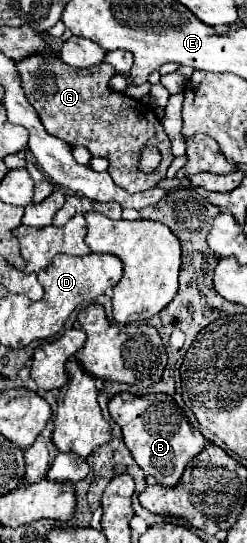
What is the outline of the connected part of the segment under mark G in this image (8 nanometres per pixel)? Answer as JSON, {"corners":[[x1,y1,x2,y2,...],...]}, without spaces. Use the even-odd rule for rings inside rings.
{"corners":[[34,54,18,62,18,72,24,94,38,112,44,128,70,146,84,146,92,152,92,156,108,158,108,172,114,182,118,182,118,186,128,192,142,192,154,188,160,180,166,178,166,170,174,160,170,152,170,138,166,136,150,104,108,88,110,78,116,74,110,64,102,62,90,70,74,70,62,60],[144,146,156,146,162,154,160,166,150,174,140,170,140,156]]}

